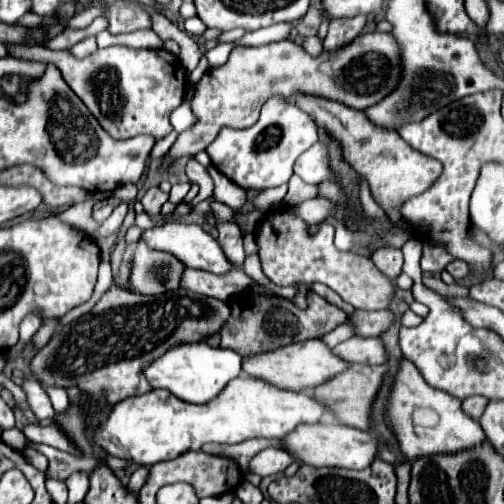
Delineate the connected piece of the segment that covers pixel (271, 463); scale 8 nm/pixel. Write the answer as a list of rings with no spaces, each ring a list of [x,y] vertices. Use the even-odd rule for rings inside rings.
[[[266,448],[252,458],[248,468],[250,468],[250,472],[254,472],[258,476],[272,476],[272,474],[284,472],[292,462],[294,462],[294,458],[286,450]]]

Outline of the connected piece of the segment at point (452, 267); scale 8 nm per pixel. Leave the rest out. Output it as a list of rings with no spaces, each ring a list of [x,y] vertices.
[[[454,260],[452,264],[448,264],[448,266],[446,266],[446,270],[454,276],[454,280],[456,280],[456,282],[460,282],[460,280],[464,280],[464,278],[468,276],[468,264],[466,264],[466,262],[462,262],[462,260]]]

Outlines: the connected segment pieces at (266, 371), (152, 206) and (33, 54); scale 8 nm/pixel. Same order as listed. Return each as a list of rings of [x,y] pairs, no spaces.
[[[306,340],[306,342],[296,342],[296,344],[282,346],[278,350],[246,356],[242,372],[248,374],[248,376],[254,376],[258,380],[270,382],[270,384],[274,384],[282,390],[300,392],[300,390],[310,390],[310,388],[330,380],[332,376],[346,370],[346,366],[348,364],[342,362],[338,356],[334,356],[332,350],[322,340]]]
[[[152,186],[146,190],[146,194],[142,196],[142,204],[144,204],[144,210],[150,212],[150,214],[158,214],[160,212],[160,206],[168,200],[168,194],[162,192],[158,186]]]
[[[12,46],[12,56],[32,58],[54,64],[74,94],[98,118],[102,128],[112,138],[132,138],[150,134],[156,140],[172,132],[170,114],[180,106],[186,92],[186,70],[178,56],[160,50],[136,50],[128,46],[108,46],[92,56],[78,60],[66,50],[48,50],[44,46]]]

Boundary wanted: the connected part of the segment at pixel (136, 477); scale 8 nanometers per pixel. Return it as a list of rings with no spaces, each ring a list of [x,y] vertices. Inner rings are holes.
[[[149,466],[139,467],[137,470],[135,470],[130,476],[130,480],[128,480],[126,490],[132,493],[138,493],[144,483],[144,479],[148,477],[149,470]]]

